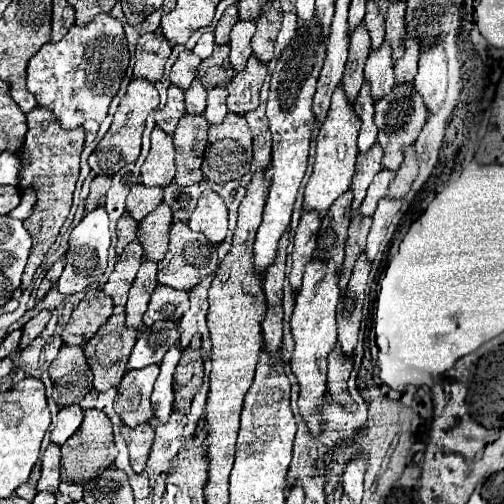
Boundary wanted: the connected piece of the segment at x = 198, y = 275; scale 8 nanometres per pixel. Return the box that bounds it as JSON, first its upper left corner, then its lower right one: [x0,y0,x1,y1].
[157,221,217,291]

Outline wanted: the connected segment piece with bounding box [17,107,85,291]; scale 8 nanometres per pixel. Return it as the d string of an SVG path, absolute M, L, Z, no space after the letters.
M35 107L31 113L27 113L27 135L25 143L21 149L21 171L19 171L19 189L33 189L37 195L37 201L33 205L31 217L23 221L25 229L29 231L33 239L31 255L27 259L25 273L21 277L21 289L25 291L31 283L33 273L41 265L47 249L55 243L61 225L65 223L69 209L71 209L71 199L73 199L73 189L75 181L79 175L79 155L83 151L83 141L85 141L85 129L77 127L71 131L63 131L57 121L53 121L53 115L47 113L47 109Z

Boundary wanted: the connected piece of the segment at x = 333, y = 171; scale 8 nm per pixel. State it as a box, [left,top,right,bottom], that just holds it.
[303,85,361,217]

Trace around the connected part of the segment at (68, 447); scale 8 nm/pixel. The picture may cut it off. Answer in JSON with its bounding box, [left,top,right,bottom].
[61,409,117,485]

